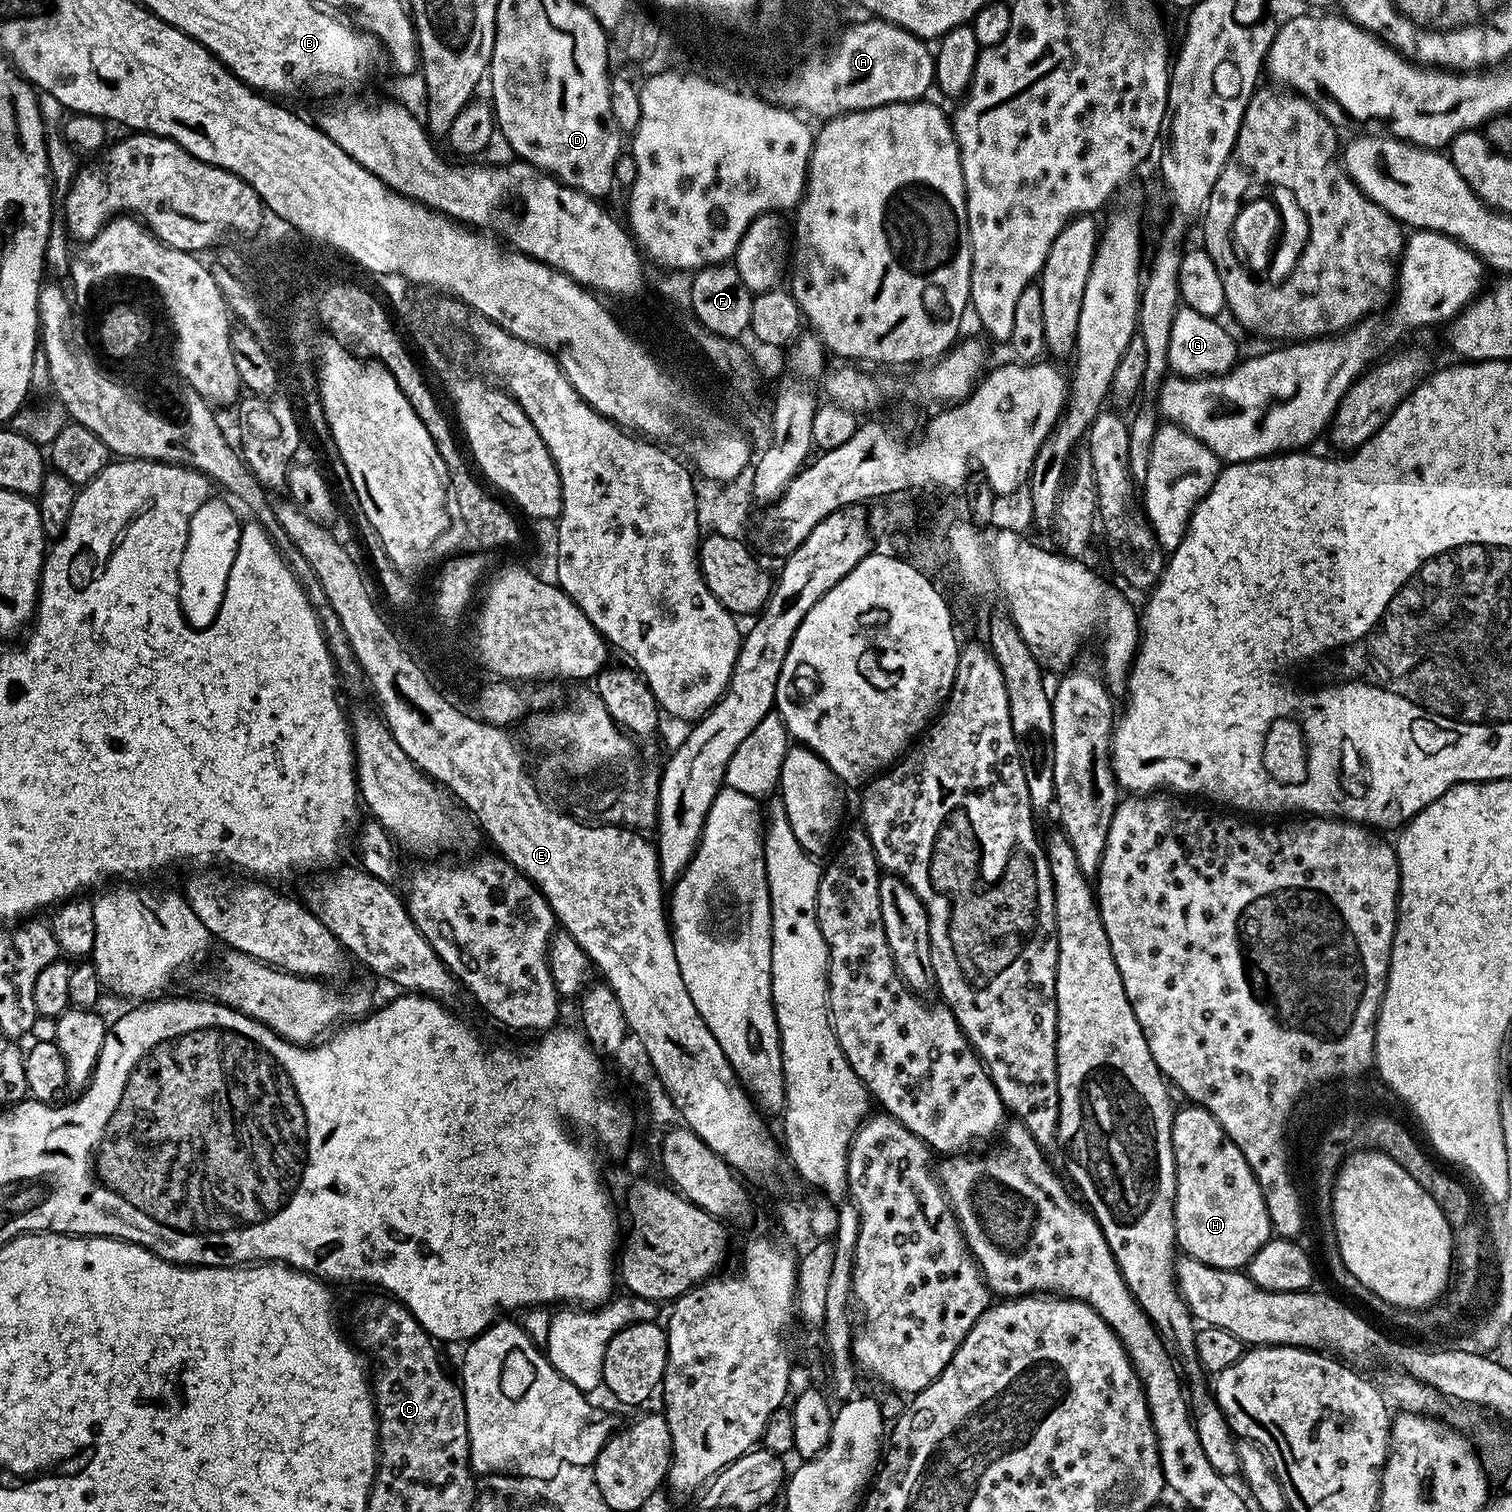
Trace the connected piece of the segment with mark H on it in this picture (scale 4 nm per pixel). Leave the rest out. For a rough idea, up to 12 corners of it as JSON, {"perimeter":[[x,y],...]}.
{"perimeter":[[1172,1117],[1176,1247],[1240,1270],[1273,1239],[1242,1150]]}

